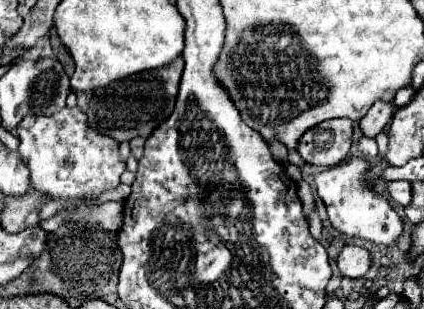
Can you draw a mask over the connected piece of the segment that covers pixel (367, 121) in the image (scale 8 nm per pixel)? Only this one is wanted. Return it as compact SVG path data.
M381 100L369 108L369 112L361 118L359 128L363 132L363 136L377 136L379 132L383 132L385 124L391 120L391 106L389 104L381 104Z

